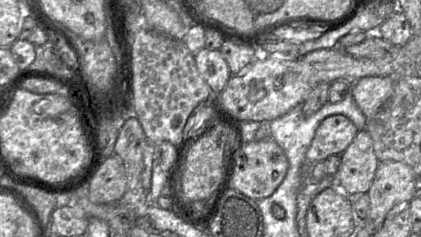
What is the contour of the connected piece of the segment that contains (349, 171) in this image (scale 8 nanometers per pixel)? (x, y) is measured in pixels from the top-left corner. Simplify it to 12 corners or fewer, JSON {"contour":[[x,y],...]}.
{"contour":[[360,130],[333,176],[347,196],[367,193],[379,162]]}

